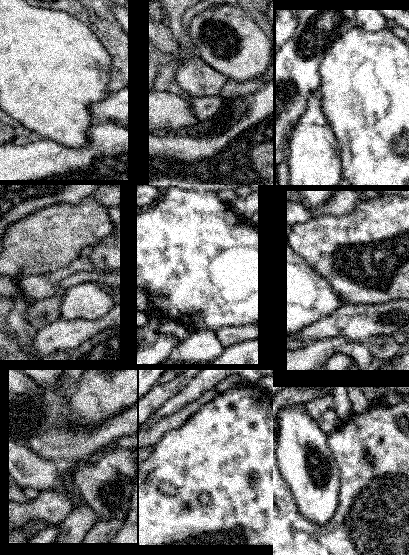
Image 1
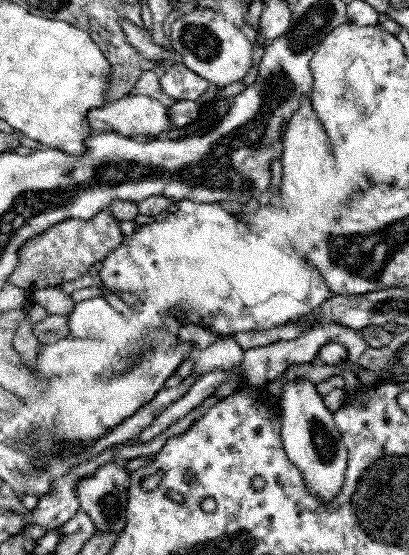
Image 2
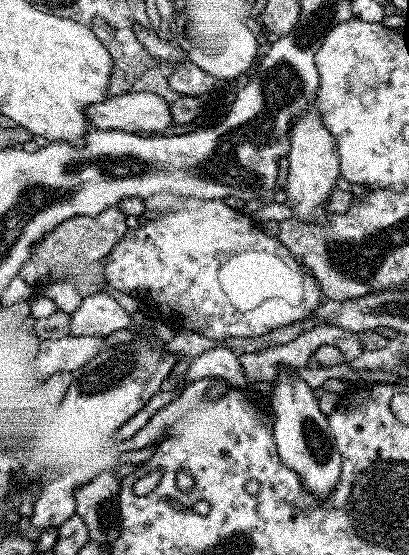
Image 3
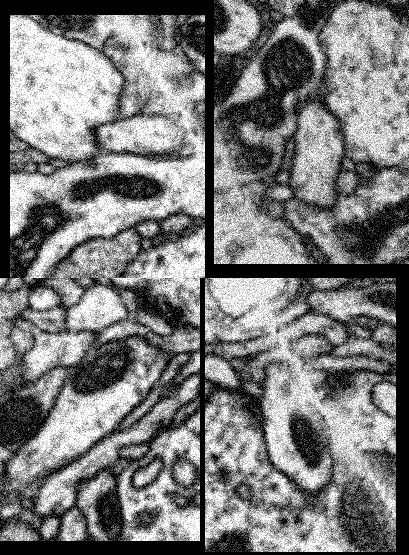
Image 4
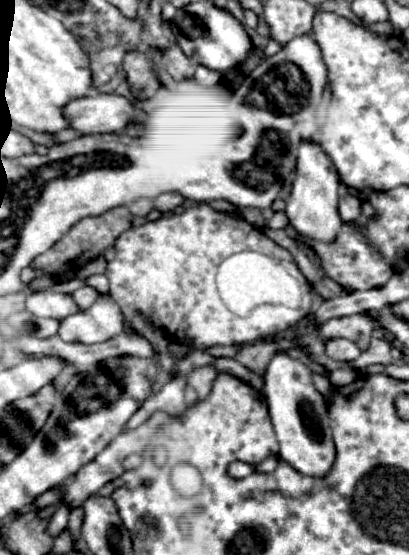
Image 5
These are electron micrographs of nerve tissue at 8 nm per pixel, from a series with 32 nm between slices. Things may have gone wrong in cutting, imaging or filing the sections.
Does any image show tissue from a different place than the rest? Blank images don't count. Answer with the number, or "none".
none

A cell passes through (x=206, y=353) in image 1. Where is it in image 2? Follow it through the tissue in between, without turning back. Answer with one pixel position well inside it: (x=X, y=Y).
(x=227, y=354)

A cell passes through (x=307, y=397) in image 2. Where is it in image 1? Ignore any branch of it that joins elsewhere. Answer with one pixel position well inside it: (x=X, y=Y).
(x=305, y=462)

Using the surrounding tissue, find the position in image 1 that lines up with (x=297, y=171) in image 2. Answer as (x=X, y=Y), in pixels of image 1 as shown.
(x=305, y=176)

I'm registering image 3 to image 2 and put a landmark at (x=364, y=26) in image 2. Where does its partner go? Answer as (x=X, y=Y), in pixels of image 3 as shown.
(x=370, y=22)

